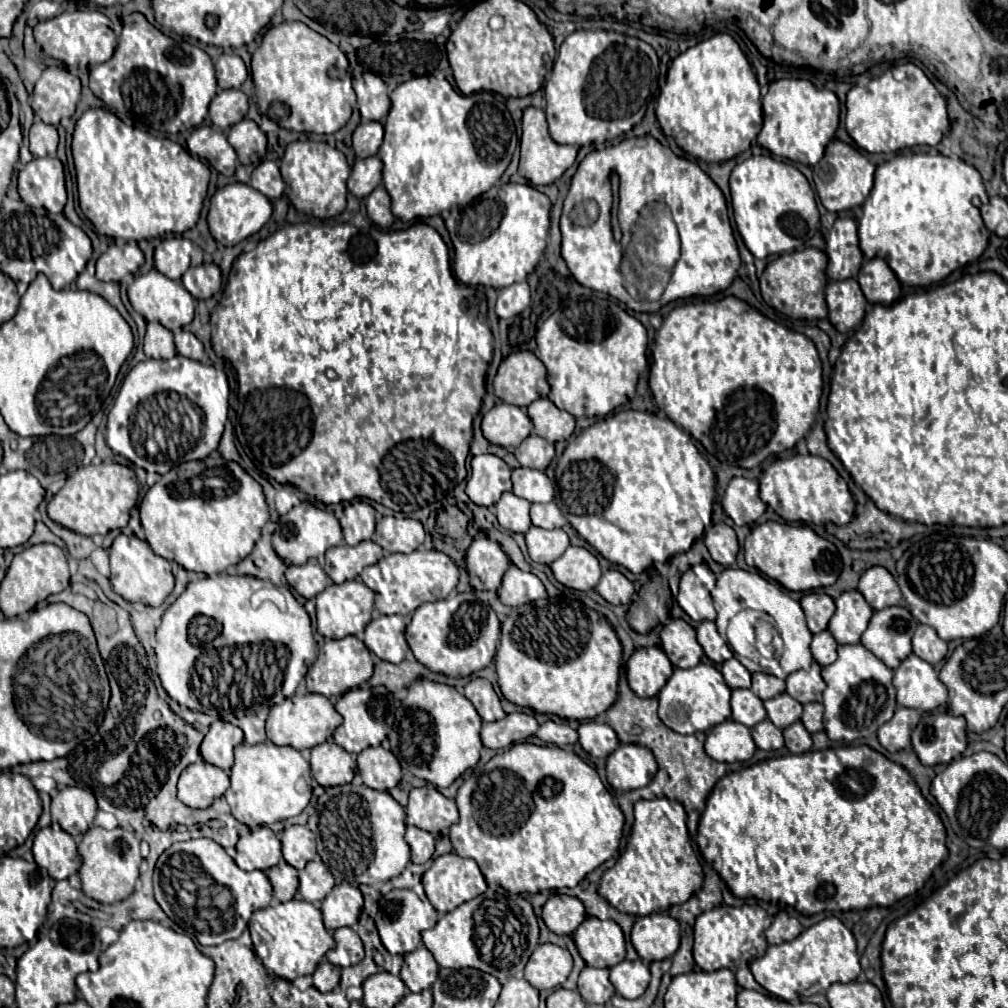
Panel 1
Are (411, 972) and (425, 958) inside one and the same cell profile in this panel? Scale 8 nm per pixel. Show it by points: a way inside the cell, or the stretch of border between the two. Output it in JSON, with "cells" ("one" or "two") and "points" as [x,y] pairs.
{"cells":"one","points":[[419,971]]}

